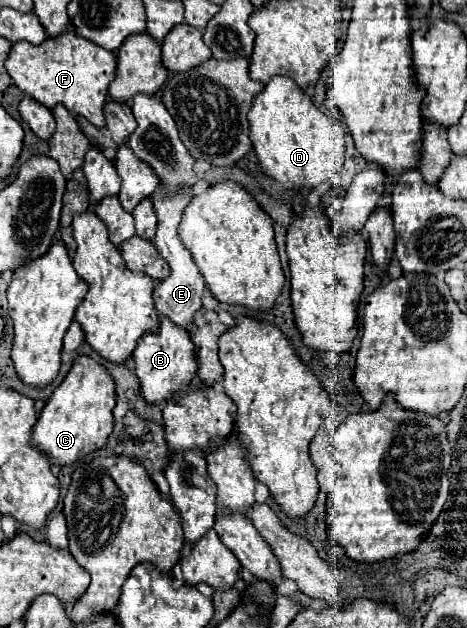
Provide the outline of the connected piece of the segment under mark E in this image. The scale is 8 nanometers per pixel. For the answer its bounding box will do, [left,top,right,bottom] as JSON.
[150,184,204,328]

